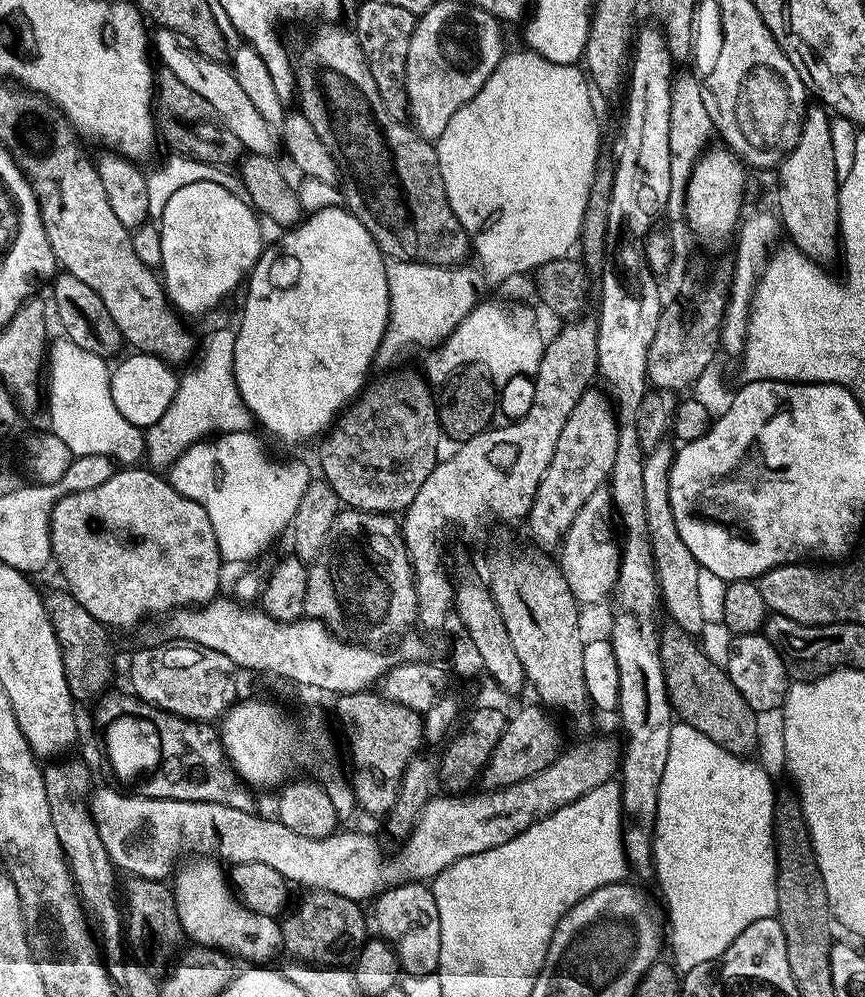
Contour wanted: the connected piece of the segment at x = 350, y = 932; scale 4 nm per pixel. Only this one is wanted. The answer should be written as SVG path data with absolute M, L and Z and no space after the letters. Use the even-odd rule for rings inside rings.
M309 891L305 896L305 900L292 913L289 911L280 924L282 948L292 955L289 957L305 964L319 965L321 962L335 961L332 960L335 956L342 955L348 940L353 940L356 946L364 943L366 916L360 913L362 908L359 903L324 892Z

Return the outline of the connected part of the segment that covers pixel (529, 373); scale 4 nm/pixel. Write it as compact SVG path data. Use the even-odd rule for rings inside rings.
M478 302L462 318L455 329L431 353L428 364L436 368L441 382L447 381L463 364L481 364L493 381L503 382L514 376L535 377L544 353L545 337L540 337L533 312L526 306L518 311ZM452 372L452 373L451 373Z

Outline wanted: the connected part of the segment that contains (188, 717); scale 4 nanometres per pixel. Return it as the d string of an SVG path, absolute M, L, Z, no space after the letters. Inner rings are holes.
M180 642L177 648L144 648L128 664L131 691L145 704L184 722L216 722L237 703L238 669L226 654Z

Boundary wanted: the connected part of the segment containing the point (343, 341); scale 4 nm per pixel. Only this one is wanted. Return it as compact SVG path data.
M323 206L317 207L315 211L311 213L312 216L309 218L301 219L300 223L295 225L291 230L285 231L283 233L284 237L277 242L273 248L265 247L260 254L260 261L252 267L251 273L246 281L246 289L248 288L248 293L244 296L244 313L240 316L240 329L237 327L235 329L234 335L236 341L232 347L232 373L236 379L236 389L240 392L240 397L244 399L244 405L247 406L249 412L252 413L255 423L257 425L261 424L266 431L272 436L277 436L284 444L304 444L307 440L315 441L317 438L323 437L327 433L328 429L332 427L337 416L360 395L362 389L365 387L366 381L369 379L368 376L368 366L371 367L373 359L376 356L376 350L379 347L379 341L383 336L385 326L387 325L387 314L388 314L388 277L386 273L386 262L380 258L382 257L381 249L378 247L375 240L372 238L371 232L367 232L364 229L364 225L360 223L359 215L347 212L344 208L323 208Z

